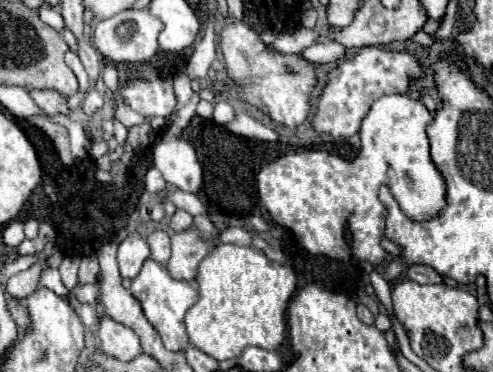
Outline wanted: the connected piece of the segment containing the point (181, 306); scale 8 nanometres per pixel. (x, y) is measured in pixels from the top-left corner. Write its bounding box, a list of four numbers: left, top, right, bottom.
[131,258,199,350]

